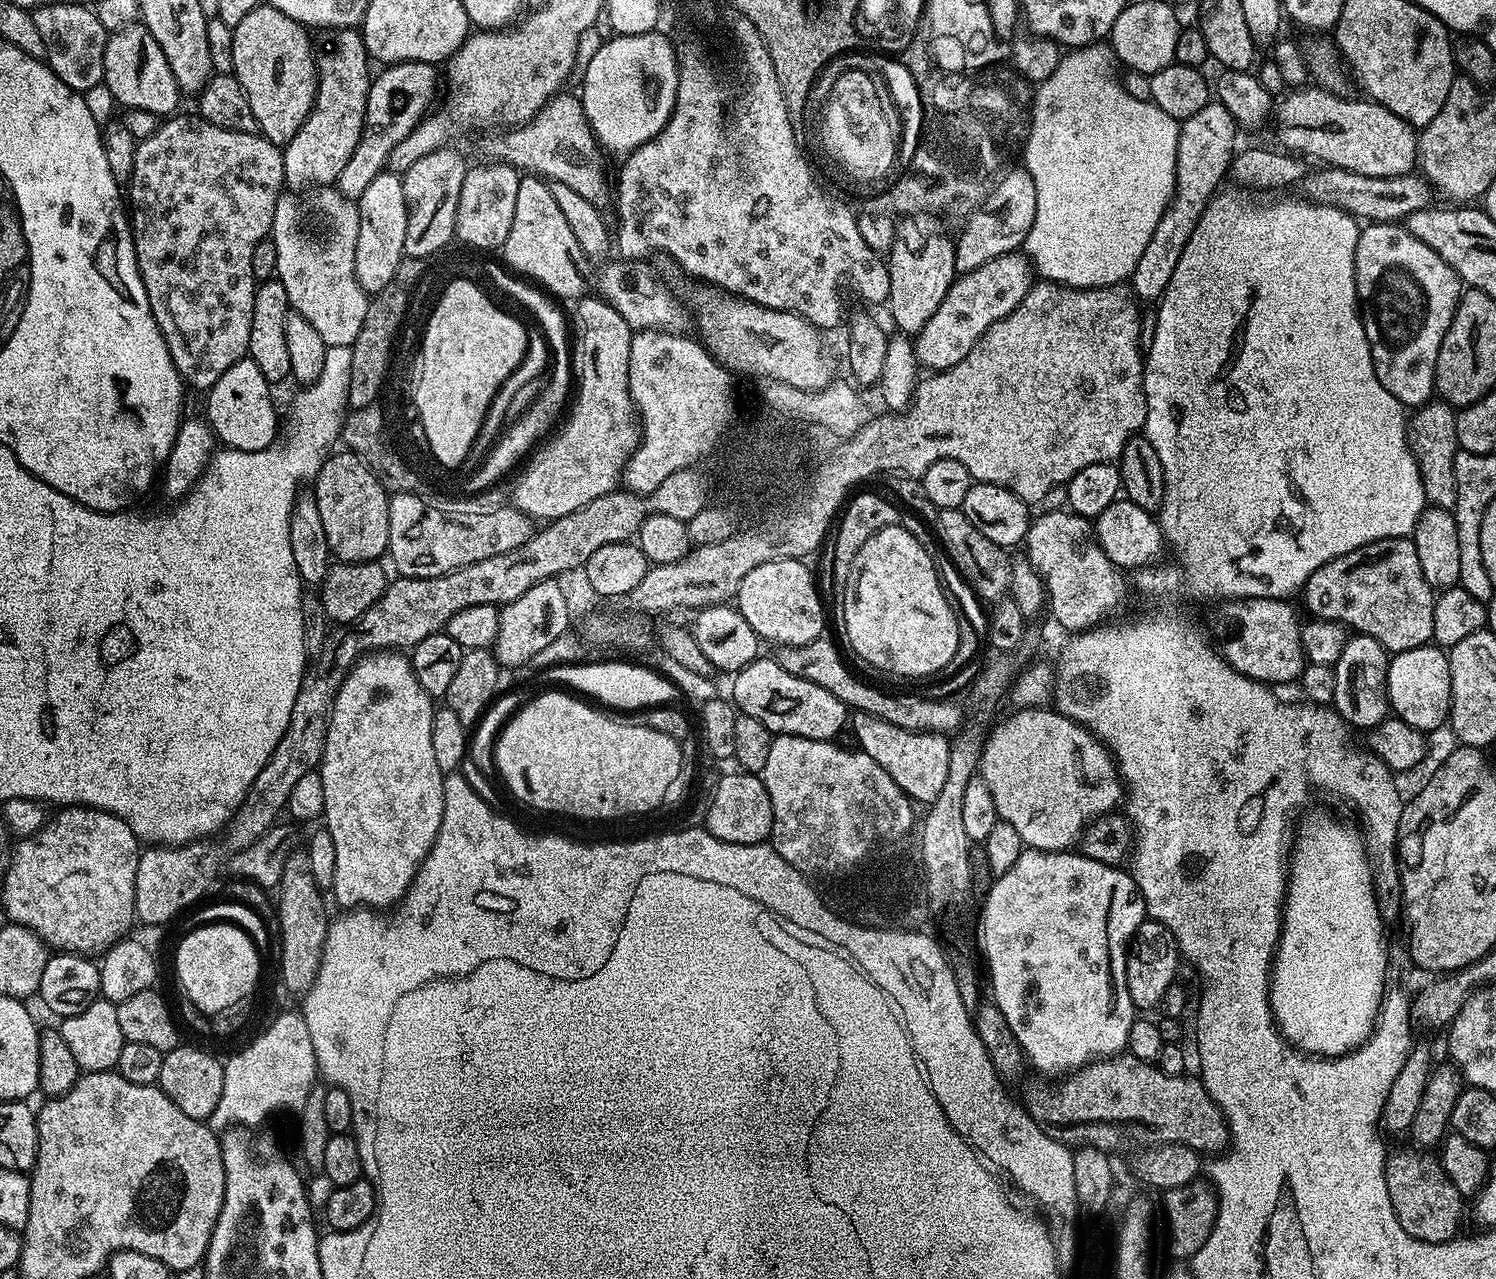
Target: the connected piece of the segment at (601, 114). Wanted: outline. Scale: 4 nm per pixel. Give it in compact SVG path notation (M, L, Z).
M653 30L641 36L618 36L605 40L597 50L596 56L582 70L584 89L578 92L584 102L584 113L592 126L592 132L605 149L627 154L633 148L642 146L650 138L657 136L672 116L672 107L676 101L678 79L673 77L673 59L667 35L659 36Z

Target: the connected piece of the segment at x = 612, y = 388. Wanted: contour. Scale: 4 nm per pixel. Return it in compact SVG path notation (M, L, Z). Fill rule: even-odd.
M581 299L577 303L581 304L577 306L572 322L570 321L570 328L574 333L571 341L574 399L562 424L564 432L557 431L556 440L549 439L535 449L534 455L527 461L528 469L525 470L524 477L516 484L514 506L540 522L562 518L586 506L586 502L602 498L602 494L617 491L624 469L628 467L628 460L635 455L642 443L642 421L630 394L630 346L634 330L626 322L626 318L622 318L622 314L618 314L618 310L614 310L604 300L588 299Z

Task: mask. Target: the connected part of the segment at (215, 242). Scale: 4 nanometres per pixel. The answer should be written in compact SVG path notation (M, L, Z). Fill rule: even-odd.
M199 114L192 116L173 115L165 119L155 134L150 138L139 141L134 154L134 170L132 178L126 188L126 196L130 201L130 223L132 225L132 241L136 251L136 261L142 282L146 286L146 294L150 298L150 310L158 322L164 335L166 346L172 355L174 366L178 370L181 380L185 385L201 390L207 390L234 366L234 362L248 356L250 346L250 322L254 318L254 298L258 281L252 277L252 259L254 246L262 242L272 231L274 214L278 202L285 191L284 183L284 153L281 145L271 144L266 137L259 134L242 134L234 130L222 130L222 126L214 126L206 122Z

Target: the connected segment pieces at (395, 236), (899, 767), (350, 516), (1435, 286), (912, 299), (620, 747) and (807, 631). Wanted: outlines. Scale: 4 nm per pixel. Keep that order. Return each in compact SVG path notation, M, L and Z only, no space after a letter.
M381 170L366 186L358 201L360 221L358 222L358 238L354 254L354 270L362 290L375 294L394 278L405 259L404 243L406 242L406 218L408 207L404 201L404 182L397 173Z
M856 712L850 720L850 732L856 735L859 751L866 753L917 805L927 806L938 798L946 782L946 769L950 767L949 737L938 732L911 732L902 726L894 726L882 718L874 718L865 712Z
M340 450L337 456L329 455L314 477L314 491L318 515L322 517L322 527L326 530L328 551L337 561L366 564L379 561L380 555L383 557L387 553L390 496L363 460L347 450Z
M1372 222L1367 226L1361 227L1358 246L1356 247L1356 253L1354 254L1354 274L1356 275L1356 299L1360 310L1360 318L1364 322L1366 338L1370 342L1370 354L1372 355L1378 382L1382 382L1382 386L1386 386L1386 390L1390 390L1390 394L1394 394L1394 398L1398 398L1398 402L1407 406L1409 409L1415 410L1419 408L1421 404L1429 403L1429 401L1433 399L1436 386L1438 350L1442 346L1442 338L1446 334L1446 330L1454 318L1456 308L1460 305L1460 298L1462 295L1462 281L1460 275L1458 275L1458 273L1456 273L1437 252L1430 250L1430 246L1418 242L1418 238L1414 238L1408 233L1407 227L1401 226L1396 222Z
M901 223L896 229L896 240L887 253L886 263L890 274L890 294L886 308L892 311L893 322L904 334L922 331L934 310L942 306L946 290L950 290L953 280L958 275L953 237L939 232L932 224Z
M567 691L548 692L545 696L540 696L537 700L532 700L523 705L514 716L503 727L495 743L495 771L498 776L504 779L504 784L521 800L524 804L529 804L532 808L541 808L544 812L561 812L564 816L581 816L584 820L616 820L619 816L636 816L639 812L649 812L656 810L656 801L660 798L664 788L668 786L668 781L676 775L677 761L680 759L676 752L676 747L681 745L681 741L670 738L670 734L658 734L658 730L646 730L646 726L630 726L623 719L611 720L608 716L603 716L599 712L599 707L569 694Z
M801 560L770 561L756 566L742 578L741 586L734 597L735 607L750 622L761 641L770 640L774 646L806 646L806 642L814 642L825 635L825 627L820 624L820 611L826 608L825 601L820 600L820 592L816 589L816 580L808 565Z

